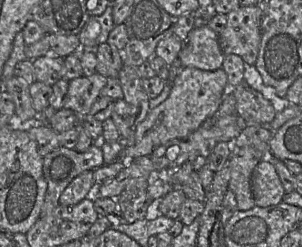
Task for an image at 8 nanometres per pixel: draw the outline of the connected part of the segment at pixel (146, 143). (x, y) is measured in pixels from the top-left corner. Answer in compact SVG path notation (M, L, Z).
M194 67L181 68L171 85L168 97L149 110L145 119L136 128L135 143L122 150L121 158L150 156L159 146L171 140L183 138L195 131L216 113L226 86L227 75L223 68L214 71Z

